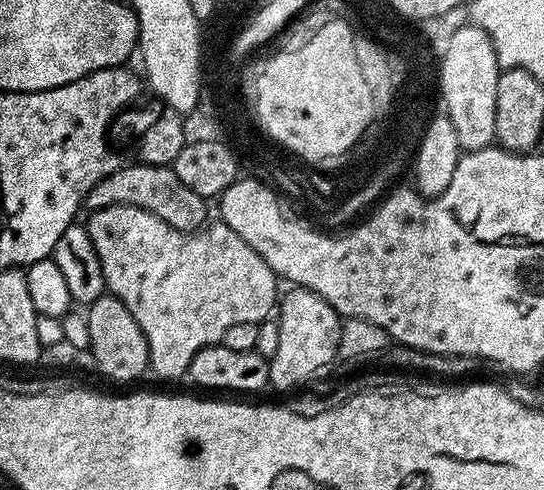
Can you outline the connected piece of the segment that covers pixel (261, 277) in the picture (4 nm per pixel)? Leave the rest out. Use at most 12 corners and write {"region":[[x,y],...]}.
{"region":[[130,205],[86,226],[160,379],[277,310],[277,275],[222,221]]}

